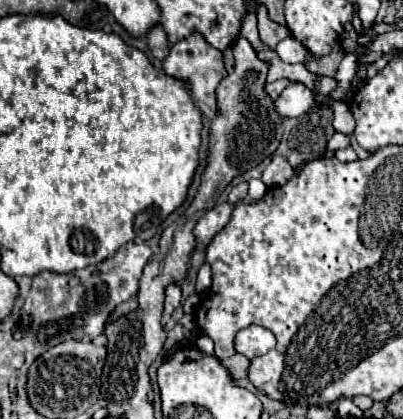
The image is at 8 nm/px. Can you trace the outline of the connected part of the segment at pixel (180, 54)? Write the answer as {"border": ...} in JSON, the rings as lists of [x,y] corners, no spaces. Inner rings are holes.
{"border":[[[189,36],[189,40],[183,40],[181,44],[171,46],[171,52],[165,58],[165,62],[161,62],[161,66],[167,76],[173,76],[185,82],[191,98],[195,100],[202,113],[212,117],[217,112],[215,88],[227,76],[227,72],[223,66],[223,54],[211,48],[209,44],[205,44],[203,36]]]}

